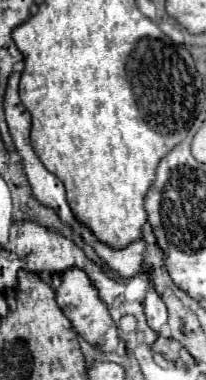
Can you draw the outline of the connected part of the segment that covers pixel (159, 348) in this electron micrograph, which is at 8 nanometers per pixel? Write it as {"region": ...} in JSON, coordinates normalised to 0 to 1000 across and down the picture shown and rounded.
{"region":[[[772,884],[762,900],[752,900],[752,926],[791,932],[791,937],[801,937],[811,947],[830,947],[830,953],[869,953],[879,921],[888,921],[888,905],[859,900],[859,895],[820,895],[820,889]]]}

